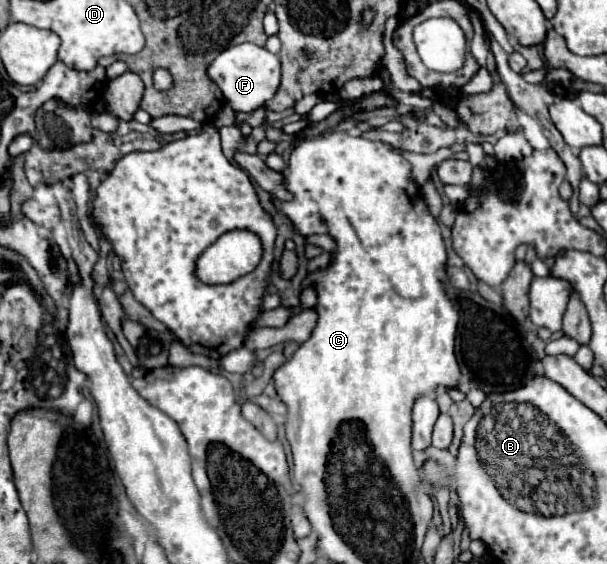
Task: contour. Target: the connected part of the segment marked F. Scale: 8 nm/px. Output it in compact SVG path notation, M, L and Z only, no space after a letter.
M244 42L220 52L210 64L208 74L218 84L234 112L252 112L264 106L264 102L268 102L276 94L280 86L280 58L266 48Z

